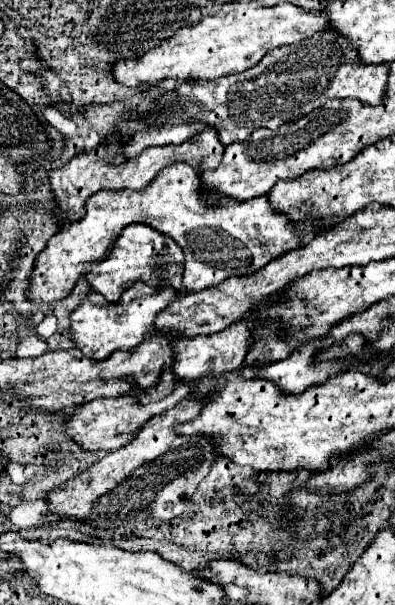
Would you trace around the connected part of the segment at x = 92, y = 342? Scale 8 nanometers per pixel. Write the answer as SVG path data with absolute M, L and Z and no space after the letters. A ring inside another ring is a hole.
M139 281L137 285L131 285L117 303L109 303L103 297L85 297L75 313L71 315L71 337L87 357L91 359L107 359L113 351L133 351L139 343L147 339L147 335L153 333L153 321L157 313L161 313L171 301L177 299L177 295L187 295L189 291L175 291L169 287L163 287L159 293L155 293L153 287Z

